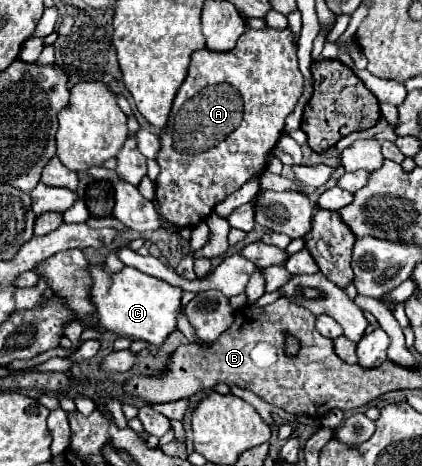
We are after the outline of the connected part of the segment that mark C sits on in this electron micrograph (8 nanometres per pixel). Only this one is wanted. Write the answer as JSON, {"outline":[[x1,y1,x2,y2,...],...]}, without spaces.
{"outline":[[90,266,90,276,94,280,92,304,96,306,102,330,112,330,128,338,140,338,154,346,162,346,176,330,176,320,184,310,180,288,128,266,118,274,106,274,104,266]]}

